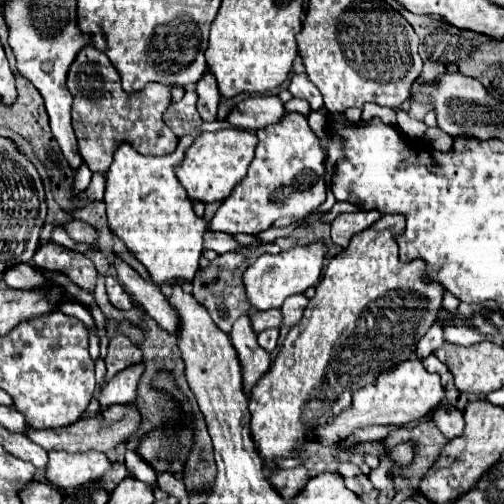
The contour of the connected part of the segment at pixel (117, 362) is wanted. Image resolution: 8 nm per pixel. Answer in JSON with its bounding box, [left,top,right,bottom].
[106,334,144,380]

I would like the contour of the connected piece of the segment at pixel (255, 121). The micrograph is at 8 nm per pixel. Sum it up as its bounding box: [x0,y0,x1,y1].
[226,96,286,130]

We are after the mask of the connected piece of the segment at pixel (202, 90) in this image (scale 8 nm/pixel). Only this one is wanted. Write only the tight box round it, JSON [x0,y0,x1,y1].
[196,68,220,122]

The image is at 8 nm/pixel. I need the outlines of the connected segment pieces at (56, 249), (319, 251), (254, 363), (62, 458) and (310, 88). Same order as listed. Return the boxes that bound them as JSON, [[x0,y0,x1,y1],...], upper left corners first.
[[34,242,98,292],[244,242,326,310],[230,316,270,396],[46,452,114,490],[288,74,322,110]]

